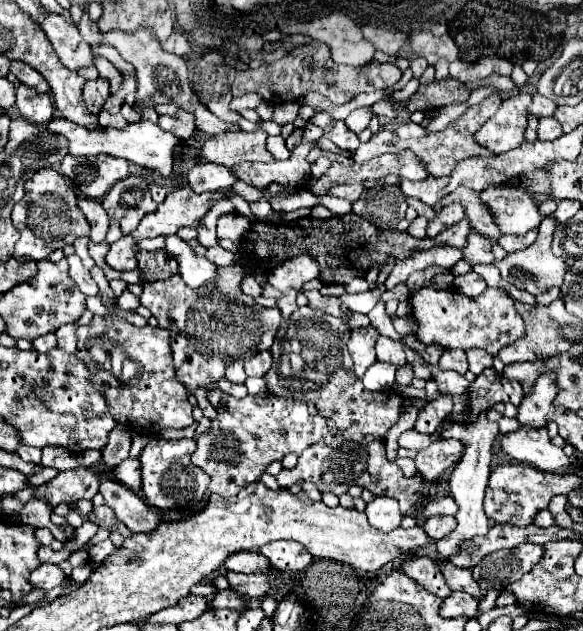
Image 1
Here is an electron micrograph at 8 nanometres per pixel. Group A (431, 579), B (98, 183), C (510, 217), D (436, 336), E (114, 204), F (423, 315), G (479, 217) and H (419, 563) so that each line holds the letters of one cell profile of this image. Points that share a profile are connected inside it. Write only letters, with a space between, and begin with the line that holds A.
A H
B
C
D F
E
G

